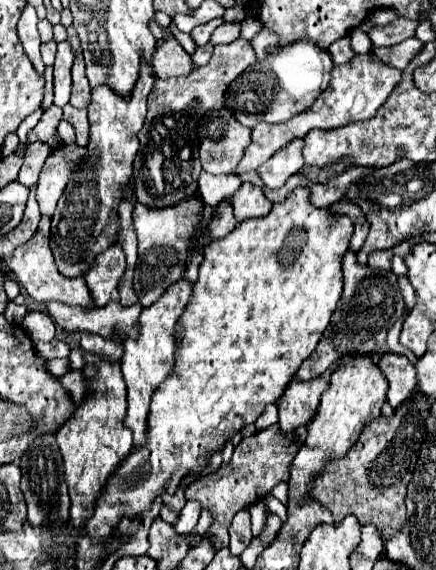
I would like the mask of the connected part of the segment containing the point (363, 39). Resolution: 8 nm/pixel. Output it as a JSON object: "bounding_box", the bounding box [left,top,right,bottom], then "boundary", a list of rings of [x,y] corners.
{"bounding_box":[351,29,373,53],"boundary":[[[355,29],[355,31],[351,33],[351,49],[353,49],[355,53],[369,53],[369,51],[373,49],[373,45],[371,45],[371,41],[369,41],[369,35],[363,33],[361,29]]]}

